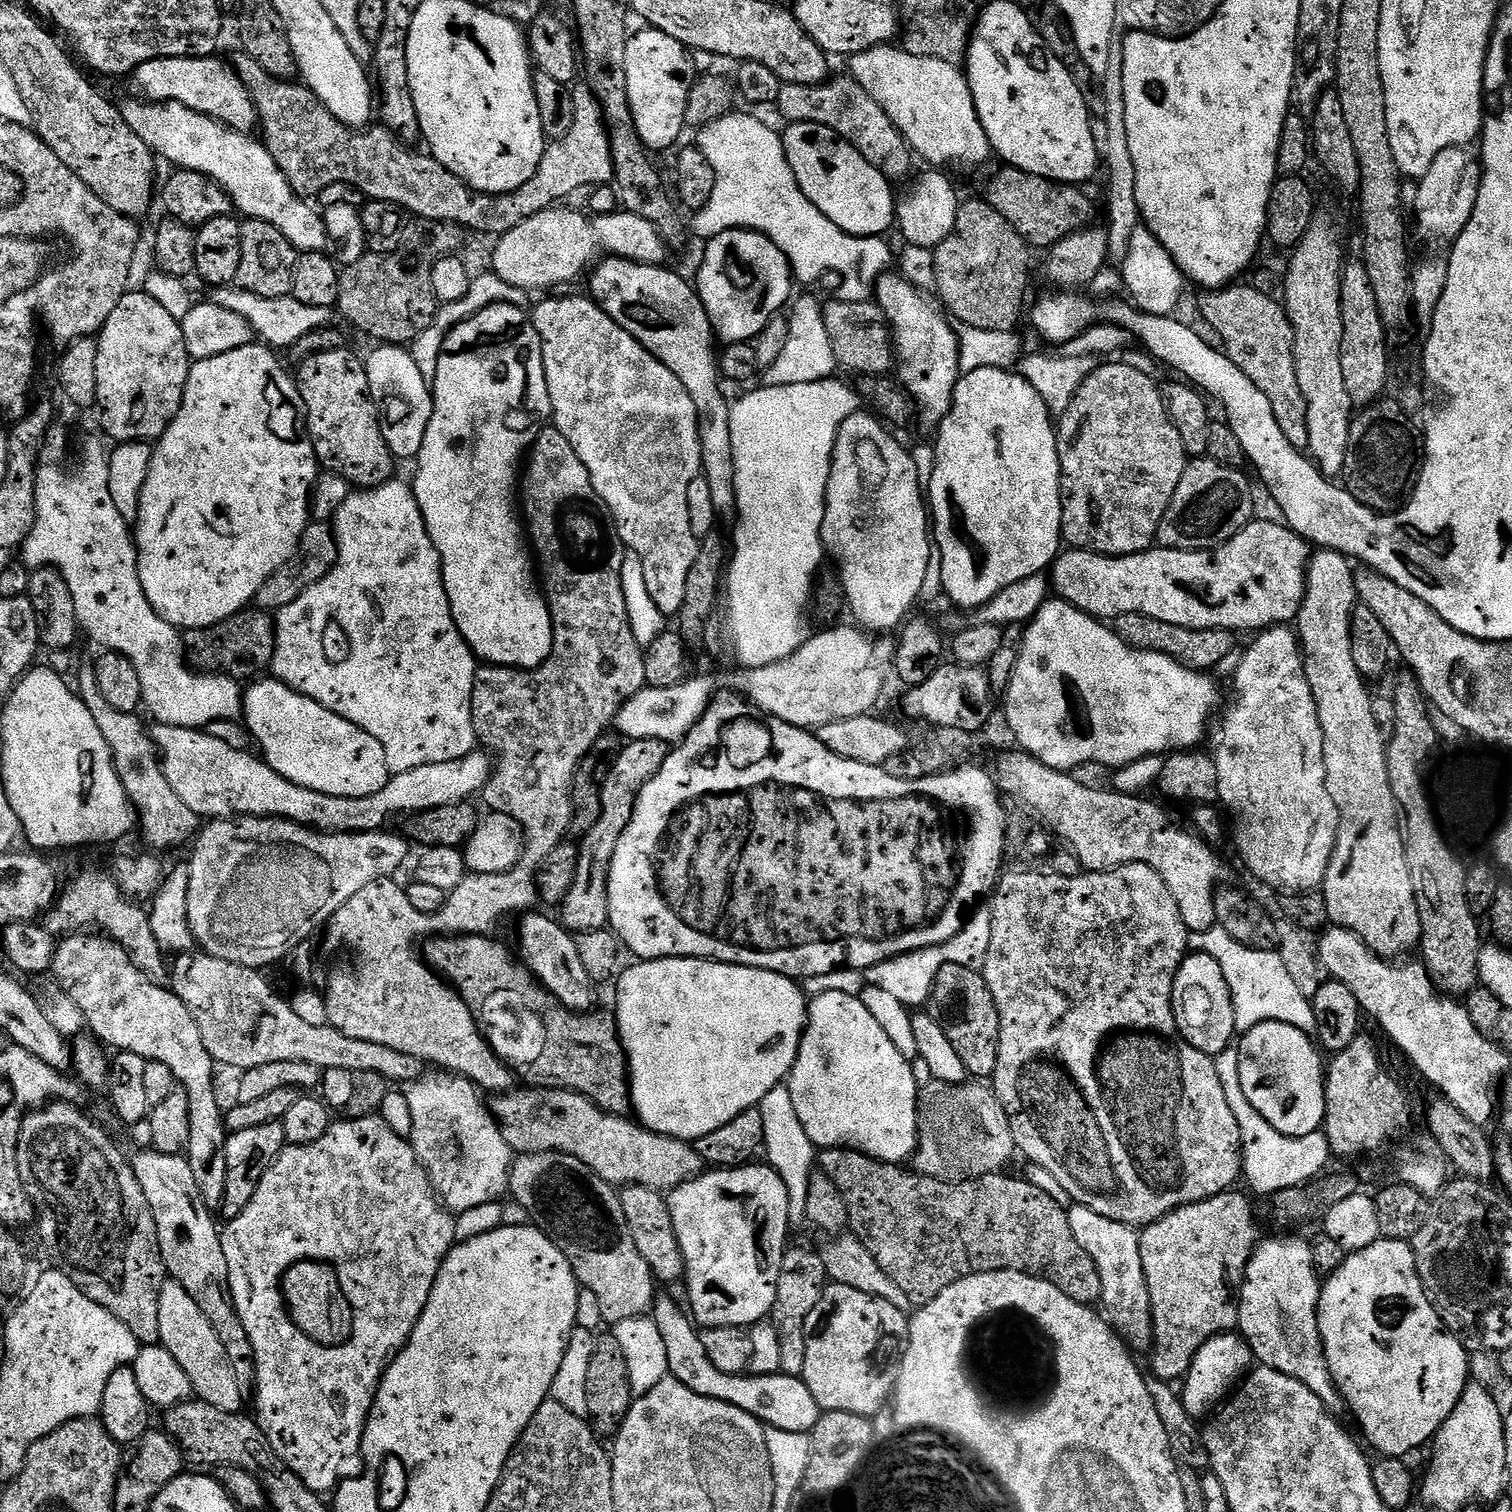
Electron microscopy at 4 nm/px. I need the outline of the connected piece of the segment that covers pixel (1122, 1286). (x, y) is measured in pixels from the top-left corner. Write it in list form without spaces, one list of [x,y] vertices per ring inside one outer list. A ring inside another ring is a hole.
[[[1077,1203],[1067,1209],[1067,1214],[1070,1230],[1078,1241],[1078,1246],[1082,1246],[1086,1254],[1090,1254],[1098,1270],[1098,1278],[1102,1278],[1099,1303],[1104,1304],[1103,1315],[1129,1349],[1137,1353],[1144,1352],[1147,1348],[1149,1351],[1154,1344],[1152,1303],[1146,1286],[1146,1274],[1142,1270],[1140,1232],[1128,1224],[1114,1222],[1114,1218],[1102,1218],[1102,1214],[1094,1214],[1094,1210]]]

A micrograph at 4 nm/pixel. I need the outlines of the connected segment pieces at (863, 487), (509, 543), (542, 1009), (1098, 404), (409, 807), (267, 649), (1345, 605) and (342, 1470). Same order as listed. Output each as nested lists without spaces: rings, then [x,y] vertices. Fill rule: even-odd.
[[[857,410],[852,415],[844,417],[839,430],[836,431],[836,441],[832,451],[832,469],[828,479],[828,489],[824,495],[824,521],[820,527],[820,539],[824,541],[825,553],[830,557],[830,560],[836,563],[837,570],[835,569],[835,571],[838,573],[840,586],[844,589],[847,611],[849,613],[852,611],[853,618],[857,620],[853,621],[869,633],[888,634],[891,628],[899,629],[905,623],[906,617],[913,611],[911,608],[920,600],[922,582],[926,582],[928,563],[934,555],[934,540],[930,535],[930,509],[926,503],[926,492],[919,486],[918,472],[912,461],[911,451],[907,447],[904,449],[888,433],[891,431],[875,415],[872,416],[867,416],[864,410]]]
[[[497,302],[488,308],[479,309],[475,316],[462,322],[446,338],[438,358],[436,376],[430,382],[433,402],[430,426],[426,426],[426,438],[422,438],[422,450],[416,455],[414,461],[416,477],[411,477],[410,483],[418,506],[422,510],[426,530],[440,555],[444,589],[448,595],[452,617],[462,638],[470,646],[477,661],[483,662],[485,665],[531,670],[537,668],[539,664],[544,664],[546,658],[552,653],[552,615],[548,609],[548,601],[544,599],[544,593],[538,583],[538,576],[534,571],[534,560],[530,555],[529,545],[526,543],[526,532],[522,527],[521,517],[518,515],[517,484],[526,453],[531,449],[541,430],[549,423],[552,403],[550,402],[550,390],[546,386],[546,370],[542,366],[542,342],[538,338],[538,330],[527,311],[523,312],[522,309],[515,308],[512,304],[504,303]]]
[[[438,936],[423,945],[422,956],[429,968],[451,984],[466,1002],[484,1040],[521,1081],[533,1088],[565,1088],[581,1092],[603,1112],[627,1117],[633,1111],[632,1086],[628,1070],[628,1055],[620,1040],[620,1028],[611,1011],[591,1014],[571,1012],[544,988],[544,985],[524,967],[504,944],[486,936]]]
[[[1104,362],[1101,368],[1093,367],[1085,375],[1082,386],[1075,392],[1070,405],[1056,422],[1056,449],[1060,464],[1060,497],[1064,511],[1060,534],[1063,543],[1076,550],[1096,552],[1099,556],[1129,556],[1146,552],[1156,544],[1156,531],[1170,506],[1170,498],[1174,498],[1174,490],[1178,490],[1178,482],[1182,482],[1182,474],[1185,466],[1190,462],[1190,457],[1184,451],[1178,430],[1174,430],[1174,422],[1168,416],[1168,407],[1164,405],[1164,394],[1158,384],[1156,388],[1155,382],[1142,369],[1135,368],[1132,364],[1110,363],[1114,362]]]
[[[156,724],[151,729],[150,735],[166,780],[174,788],[174,793],[190,806],[194,814],[199,818],[207,818],[209,821],[233,818],[271,818],[288,820],[292,824],[300,824],[303,828],[311,828],[318,832],[378,832],[387,829],[388,823],[395,816],[411,818],[419,812],[429,812],[442,806],[471,801],[475,792],[476,795],[483,793],[494,771],[493,757],[487,751],[477,750],[460,760],[451,760],[442,764],[423,764],[414,770],[389,775],[386,786],[382,786],[382,790],[378,790],[378,794],[373,796],[338,798],[330,794],[322,794],[318,790],[306,790],[289,780],[283,780],[273,768],[264,763],[259,755],[251,751],[232,750],[218,738],[208,735],[207,731]]]
[[[245,610],[208,628],[185,631],[183,636],[184,655],[195,671],[248,682],[271,669],[276,645],[276,621],[263,610]]]
[[[1313,551],[1308,562],[1304,601],[1294,621],[1294,628],[1304,657],[1304,673],[1310,682],[1322,726],[1326,787],[1340,815],[1336,843],[1332,845],[1332,857],[1322,885],[1324,901],[1328,919],[1335,927],[1353,932],[1375,956],[1400,958],[1403,952],[1419,945],[1420,915],[1418,902],[1414,898],[1414,882],[1410,882],[1410,866],[1406,862],[1402,813],[1388,777],[1386,732],[1380,729],[1376,721],[1372,696],[1368,693],[1369,685],[1360,675],[1358,666],[1354,666],[1350,622],[1352,612],[1357,607],[1356,577],[1349,557],[1342,552]]]
[[[378,1114],[363,1116],[357,1120],[344,1118],[344,1121],[334,1122],[318,1138],[318,1142],[310,1142],[306,1146],[288,1144],[278,1154],[278,1158],[262,1174],[262,1182],[258,1182],[258,1190],[254,1190],[254,1198],[246,1205],[246,1210],[238,1214],[238,1218],[227,1221],[220,1233],[222,1242],[222,1254],[226,1254],[226,1266],[228,1267],[228,1281],[230,1282],[230,1294],[234,1306],[238,1310],[238,1318],[242,1318],[242,1326],[246,1326],[246,1334],[250,1334],[250,1346],[254,1346],[254,1362],[256,1363],[256,1382],[254,1385],[254,1401],[256,1400],[256,1412],[254,1419],[260,1425],[270,1446],[306,1482],[310,1490],[321,1494],[331,1493],[342,1480],[351,1480],[361,1475],[362,1468],[359,1463],[352,1464],[361,1459],[362,1438],[366,1430],[366,1422],[370,1410],[374,1406],[376,1391],[380,1385],[380,1379],[384,1376],[384,1369],[390,1361],[396,1357],[406,1346],[414,1326],[418,1326],[418,1318],[422,1318],[422,1310],[426,1310],[426,1302],[430,1298],[430,1290],[434,1290],[434,1278],[438,1278],[438,1270],[442,1270],[442,1262],[448,1257],[448,1252],[457,1243],[456,1221],[453,1213],[444,1207],[436,1195],[428,1171],[420,1165],[420,1159],[411,1143],[405,1137],[394,1134],[390,1126]],[[315,1257],[320,1257],[322,1265],[336,1267],[334,1280],[342,1280],[339,1293],[343,1301],[350,1309],[350,1325],[348,1341],[345,1344],[336,1344],[333,1348],[327,1348],[324,1344],[318,1344],[311,1340],[302,1329],[294,1324],[280,1324],[280,1279],[284,1276],[287,1268],[295,1269],[298,1266],[298,1258],[306,1258],[311,1262]]]

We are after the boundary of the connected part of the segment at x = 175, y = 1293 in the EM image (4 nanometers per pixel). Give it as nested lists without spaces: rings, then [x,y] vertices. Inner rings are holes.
[[[165,1279],[162,1294],[158,1298],[158,1326],[160,1327],[160,1344],[186,1370],[186,1378],[190,1378],[193,1393],[210,1406],[218,1406],[218,1410],[240,1412],[246,1398],[242,1390],[238,1390],[238,1378],[234,1378],[234,1366],[230,1366],[230,1358],[226,1358],[226,1346],[214,1334],[214,1326],[206,1322],[206,1314],[198,1310],[194,1298],[178,1286],[174,1279]]]

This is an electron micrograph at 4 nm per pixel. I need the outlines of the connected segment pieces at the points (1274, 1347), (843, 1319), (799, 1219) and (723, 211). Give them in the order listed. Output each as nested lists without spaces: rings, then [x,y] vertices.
[[[1261,1239],[1244,1271],[1244,1283],[1238,1289],[1240,1305],[1238,1332],[1252,1351],[1253,1357],[1263,1367],[1273,1368],[1290,1378],[1296,1378],[1298,1382],[1302,1382],[1302,1386],[1308,1386],[1318,1396],[1329,1412],[1340,1414],[1340,1411],[1342,1413],[1345,1411],[1346,1405],[1335,1382],[1332,1381],[1318,1326],[1321,1287],[1322,1277],[1314,1266],[1312,1246],[1307,1239],[1305,1241]]]
[[[829,1283],[825,1287],[822,1298],[818,1298],[818,1306],[814,1306],[810,1318],[806,1318],[808,1341],[802,1377],[810,1394],[814,1394],[814,1402],[818,1402],[821,1413],[845,1411],[873,1418],[890,1404],[896,1390],[896,1375],[900,1373],[900,1357],[908,1343],[908,1321],[909,1317],[898,1310],[898,1306],[862,1294],[862,1290],[854,1290],[854,1286]]]
[[[786,1086],[770,1090],[766,1098],[759,1104],[764,1127],[763,1159],[768,1167],[773,1168],[786,1182],[788,1191],[788,1219],[793,1229],[805,1227],[806,1202],[810,1198],[810,1178],[818,1164],[818,1149],[810,1142],[810,1134],[806,1134],[801,1120],[798,1119],[798,1110],[794,1107],[794,1098]]]
[[[729,114],[718,118],[718,122],[710,122],[699,129],[698,146],[706,158],[710,158],[710,166],[714,166],[716,181],[714,194],[710,194],[707,206],[695,213],[690,220],[690,228],[700,242],[713,240],[718,234],[729,232],[732,228],[746,228],[749,232],[760,232],[788,260],[792,267],[792,275],[797,281],[815,285],[826,271],[840,271],[844,275],[845,285],[850,289],[860,284],[859,295],[871,297],[876,287],[876,281],[893,267],[894,257],[891,254],[887,239],[879,236],[847,236],[834,222],[830,222],[802,194],[798,182],[794,178],[794,170],[790,170],[790,162],[786,158],[784,141],[779,131],[775,132],[768,124],[763,124],[756,116],[736,116]]]

